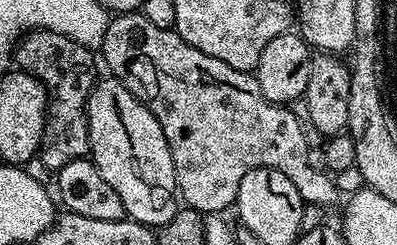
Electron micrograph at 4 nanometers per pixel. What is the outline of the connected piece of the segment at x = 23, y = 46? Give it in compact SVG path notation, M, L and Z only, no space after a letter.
M47 29L27 32L17 41L16 67L21 70L32 70L37 79L45 85L47 115L45 129L41 135L39 158L43 166L51 170L59 170L67 166L67 162L75 162L89 156L87 102L95 83L93 56L94 53L79 42L63 34L49 32Z

